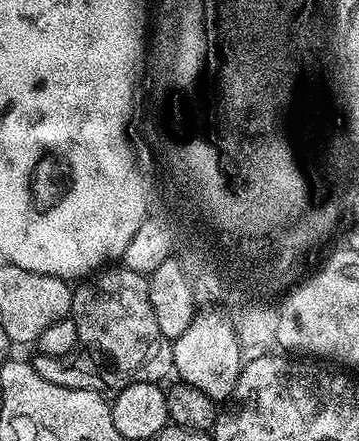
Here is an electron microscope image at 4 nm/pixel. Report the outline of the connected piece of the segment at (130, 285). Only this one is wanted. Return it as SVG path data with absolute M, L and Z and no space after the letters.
M123 264L94 273L74 289L71 317L77 329L77 347L73 351L67 356L32 355L35 372L43 380L63 384L63 388L113 396L131 384L164 383L164 378L174 373L173 343L163 336L155 320L146 275L131 272Z

